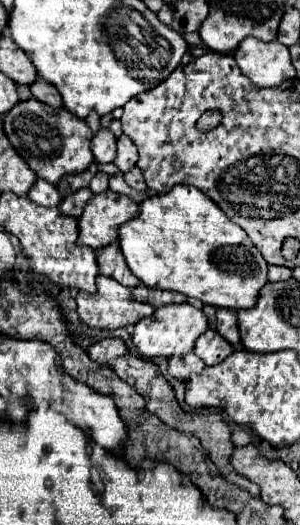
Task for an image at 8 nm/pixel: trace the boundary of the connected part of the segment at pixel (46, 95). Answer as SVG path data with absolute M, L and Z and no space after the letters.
M39 78L39 80L31 86L31 94L33 94L33 98L37 98L39 102L45 102L47 106L53 106L53 108L61 108L61 106L63 106L57 88L55 88L51 82L45 82L43 78Z

